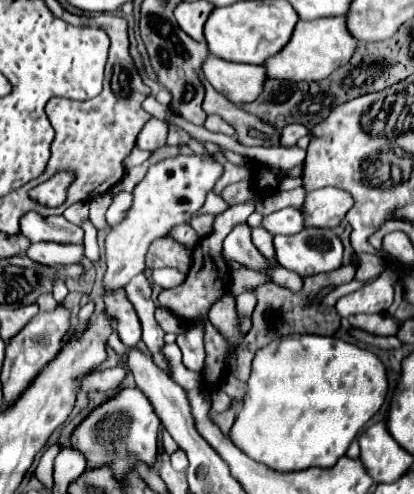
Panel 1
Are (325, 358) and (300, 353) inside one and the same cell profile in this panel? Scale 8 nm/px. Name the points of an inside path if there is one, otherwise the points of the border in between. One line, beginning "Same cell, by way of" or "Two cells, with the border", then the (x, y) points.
Same cell, by way of (312, 363)

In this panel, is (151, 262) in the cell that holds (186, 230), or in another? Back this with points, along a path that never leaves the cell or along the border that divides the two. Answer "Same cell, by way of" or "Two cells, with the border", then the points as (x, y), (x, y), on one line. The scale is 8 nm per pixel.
Two cells, with the border (169, 234), (173, 238), (176, 238), (176, 240), (179, 243), (183, 243), (183, 245), (185, 245), (186, 247), (192, 249)

